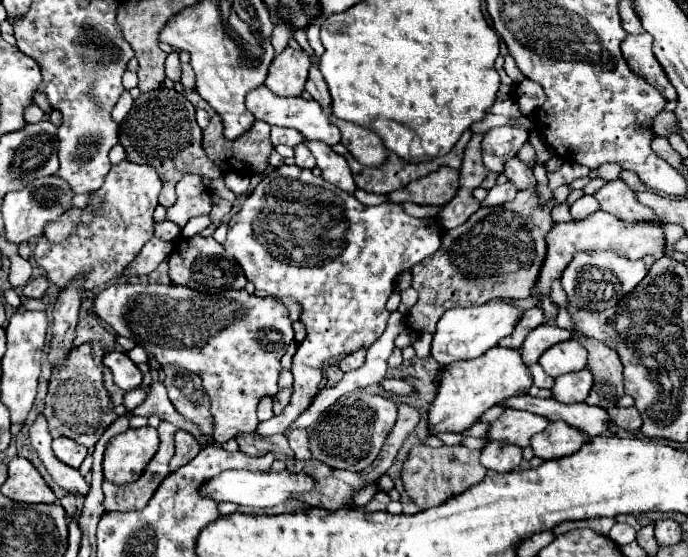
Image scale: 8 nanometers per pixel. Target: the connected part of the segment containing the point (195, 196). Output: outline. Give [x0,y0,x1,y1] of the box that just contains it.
[166,175,210,227]

